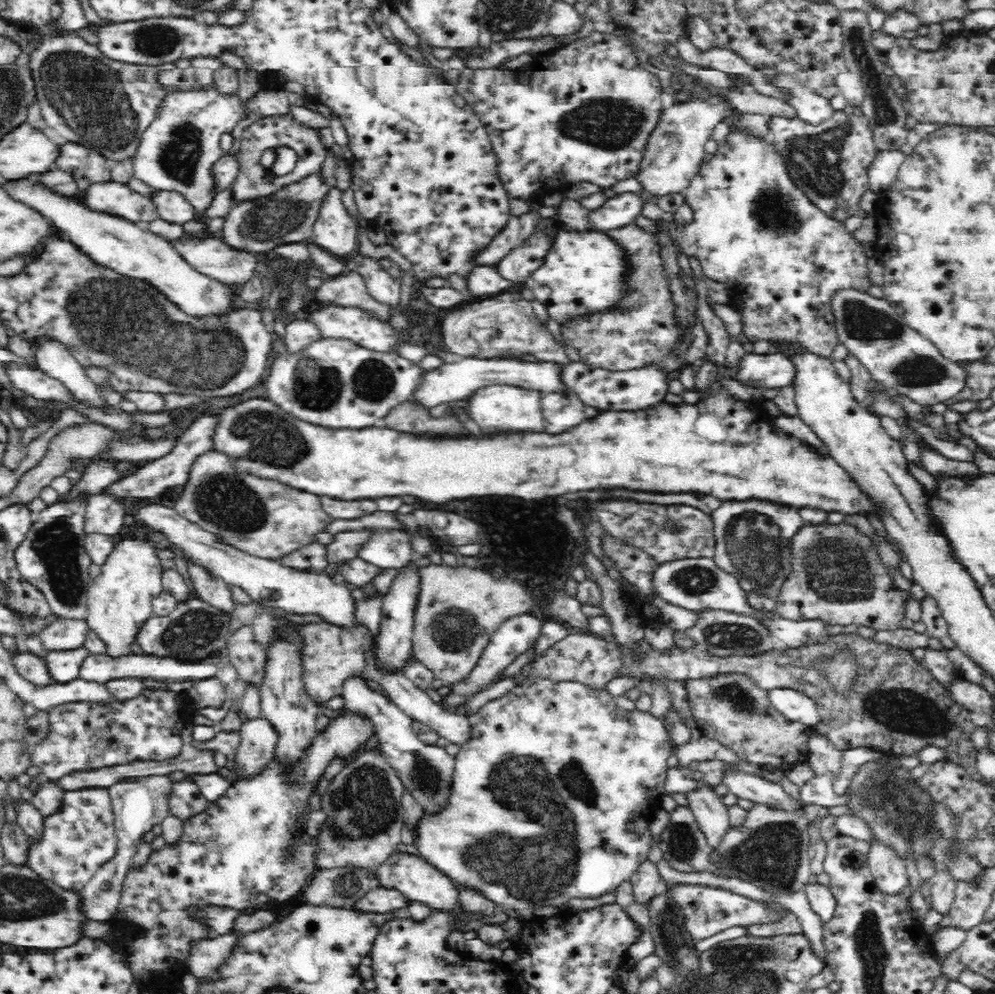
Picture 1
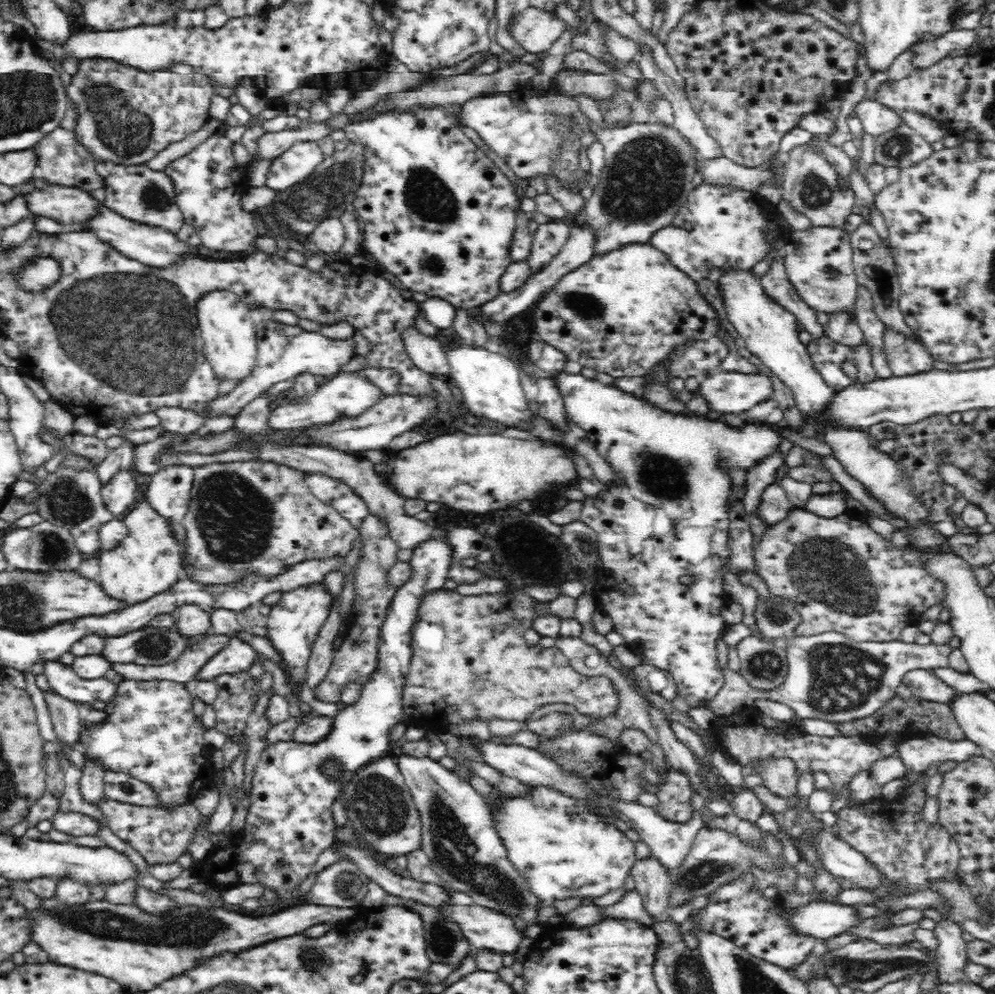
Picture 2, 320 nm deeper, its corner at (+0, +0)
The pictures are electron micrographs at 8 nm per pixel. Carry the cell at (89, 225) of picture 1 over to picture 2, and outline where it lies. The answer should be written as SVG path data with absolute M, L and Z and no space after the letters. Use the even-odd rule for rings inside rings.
M231 290L203 292L195 300L195 320L203 340L203 352L222 380L244 380L252 372L257 357L257 330L252 321L252 308Z

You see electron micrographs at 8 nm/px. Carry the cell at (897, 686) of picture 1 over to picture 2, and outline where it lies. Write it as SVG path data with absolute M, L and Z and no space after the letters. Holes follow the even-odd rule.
M896 694L870 716L855 718L848 722L839 722L836 724L836 728L838 728L838 734L863 737L876 744L876 746L882 740L893 740L900 744L900 742L904 742L904 740L913 736L923 734L932 734L954 741L966 739L962 727L960 727L954 713L952 713L950 704L935 703L914 694L908 698Z

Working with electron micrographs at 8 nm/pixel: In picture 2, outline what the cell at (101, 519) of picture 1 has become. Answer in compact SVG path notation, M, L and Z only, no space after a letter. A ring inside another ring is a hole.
M121 471L100 490L102 503L115 518L128 514L136 506L136 482L130 471Z

